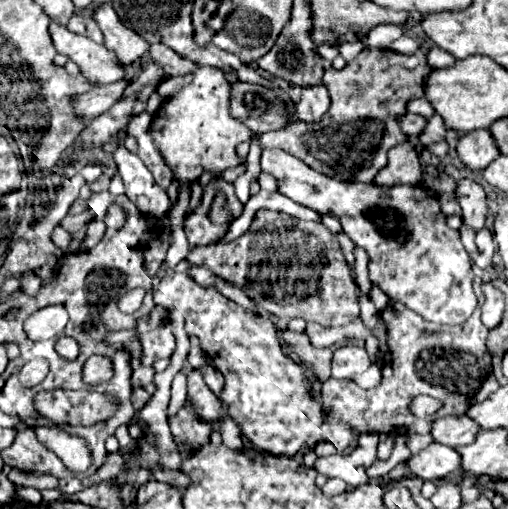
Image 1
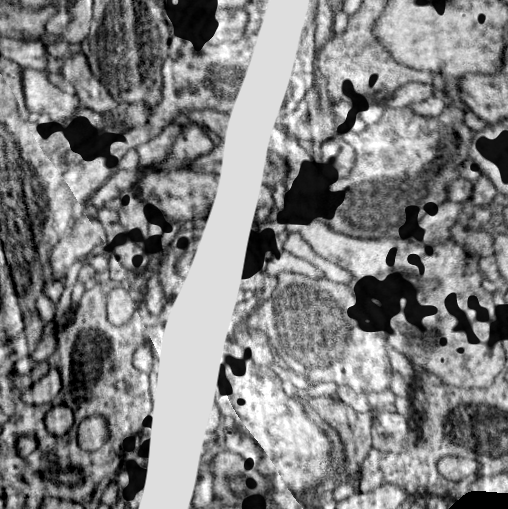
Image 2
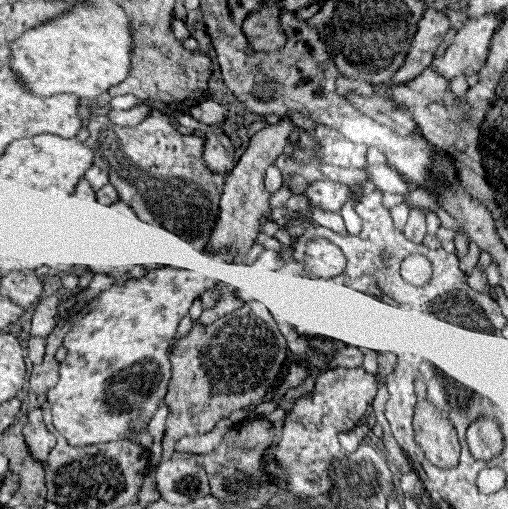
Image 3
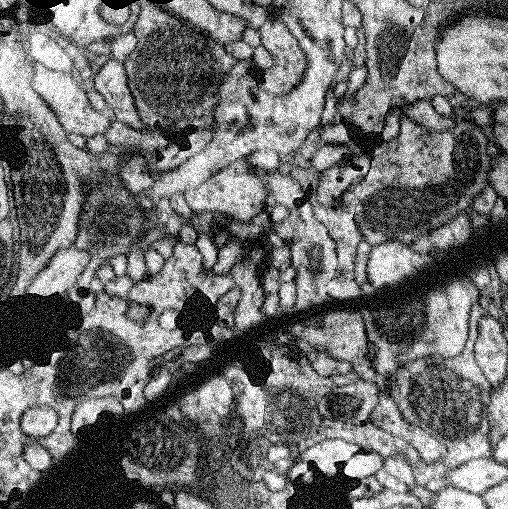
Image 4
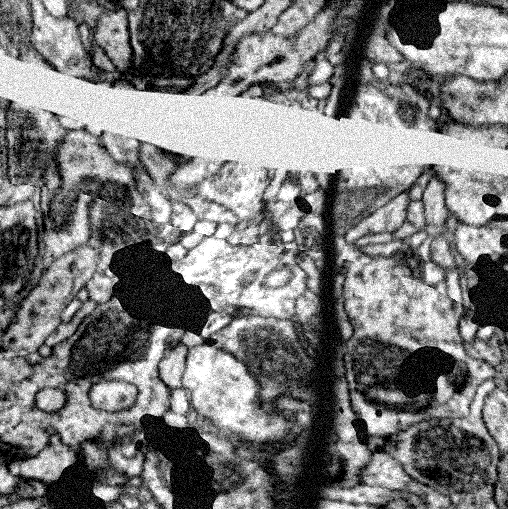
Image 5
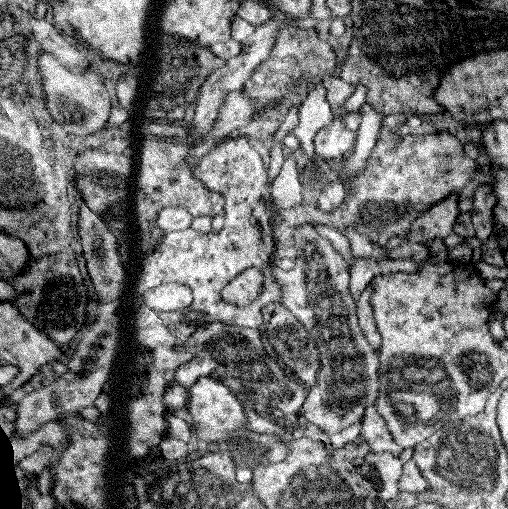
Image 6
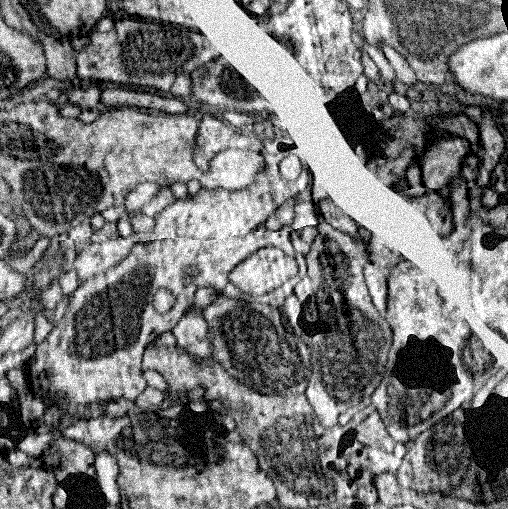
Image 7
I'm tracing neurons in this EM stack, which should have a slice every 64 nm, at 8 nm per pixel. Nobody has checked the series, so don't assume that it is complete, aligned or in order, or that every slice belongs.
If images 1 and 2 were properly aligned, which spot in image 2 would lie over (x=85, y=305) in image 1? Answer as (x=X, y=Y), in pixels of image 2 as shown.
(x=73, y=372)

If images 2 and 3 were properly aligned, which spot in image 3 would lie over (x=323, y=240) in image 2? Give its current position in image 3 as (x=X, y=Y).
(x=228, y=253)

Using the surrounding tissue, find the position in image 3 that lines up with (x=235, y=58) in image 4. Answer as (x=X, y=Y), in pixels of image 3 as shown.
(x=306, y=20)

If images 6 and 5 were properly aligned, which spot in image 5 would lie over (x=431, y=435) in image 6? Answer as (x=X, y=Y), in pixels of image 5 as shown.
(x=410, y=430)

